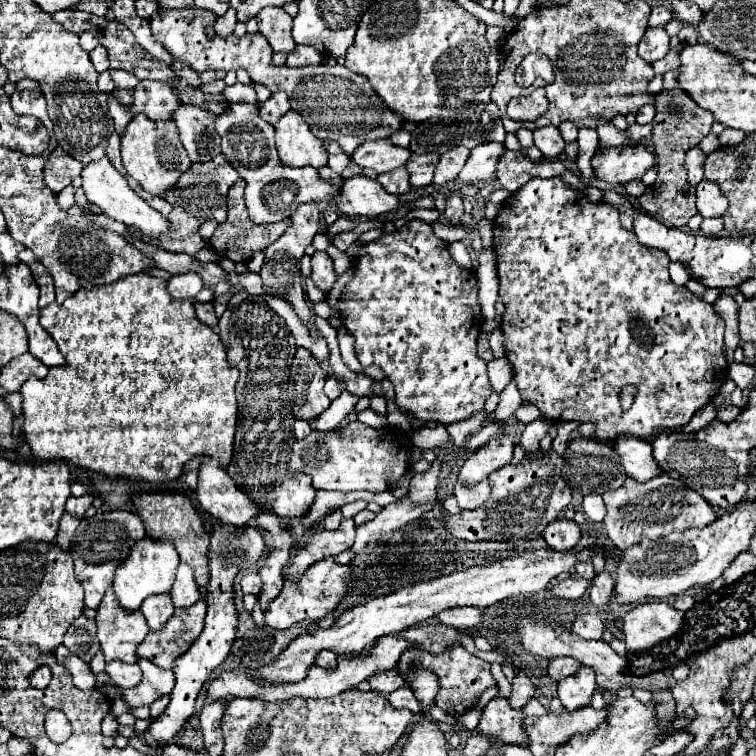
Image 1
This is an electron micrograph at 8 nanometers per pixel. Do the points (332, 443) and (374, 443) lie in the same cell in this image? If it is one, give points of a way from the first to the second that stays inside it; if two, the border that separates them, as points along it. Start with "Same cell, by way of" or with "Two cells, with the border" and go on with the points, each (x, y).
Same cell, by way of (353, 446)

